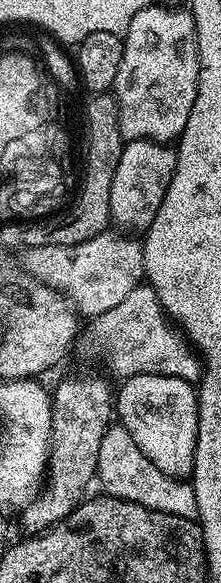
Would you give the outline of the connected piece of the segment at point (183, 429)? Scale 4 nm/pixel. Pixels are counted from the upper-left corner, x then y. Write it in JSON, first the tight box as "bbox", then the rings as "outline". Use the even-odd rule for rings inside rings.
{"bbox":[115,375,197,480],"outline":[[[133,375],[115,391],[115,415],[143,457],[163,474],[184,480],[193,474],[197,444],[197,387],[179,377]]]}

